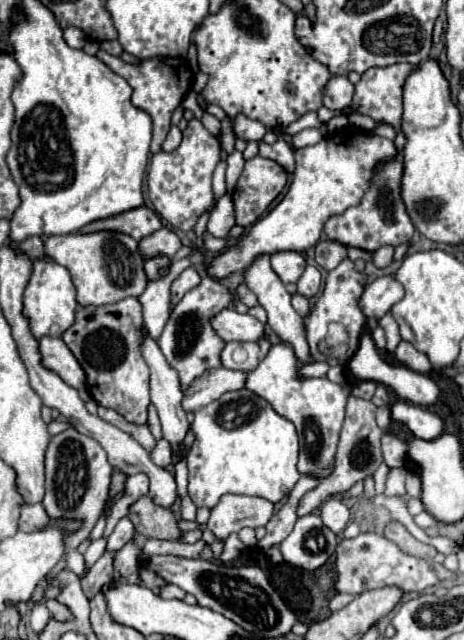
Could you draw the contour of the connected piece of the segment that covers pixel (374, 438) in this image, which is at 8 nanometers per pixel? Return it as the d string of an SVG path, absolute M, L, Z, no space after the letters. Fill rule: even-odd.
M350 395L348 397L348 405L346 405L346 421L340 433L340 443L338 443L338 453L336 453L336 469L334 475L330 475L330 479L320 481L312 491L308 491L296 509L298 517L308 515L310 511L314 511L314 507L318 507L324 499L328 499L330 495L338 493L338 491L346 491L352 485L356 485L358 481L364 481L366 477L372 477L376 473L376 469L380 467L382 459L382 449L380 449L380 437L384 435L384 431L376 425L374 419L376 413L376 405L372 401L360 399Z

